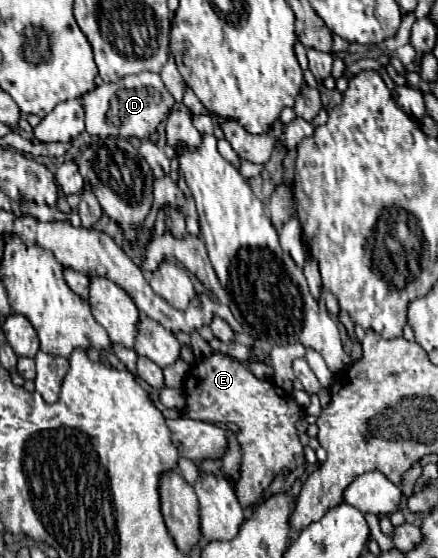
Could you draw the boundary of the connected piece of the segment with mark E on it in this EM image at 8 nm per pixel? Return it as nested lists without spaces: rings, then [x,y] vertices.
[[[213,354],[197,362],[185,380],[187,408],[185,416],[207,422],[231,422],[239,428],[237,442],[243,450],[241,478],[235,484],[237,498],[243,508],[259,502],[269,484],[283,472],[291,472],[305,464],[303,444],[299,442],[295,422],[305,410],[295,404],[291,394],[273,388],[271,382],[255,378],[241,362],[221,354]]]

